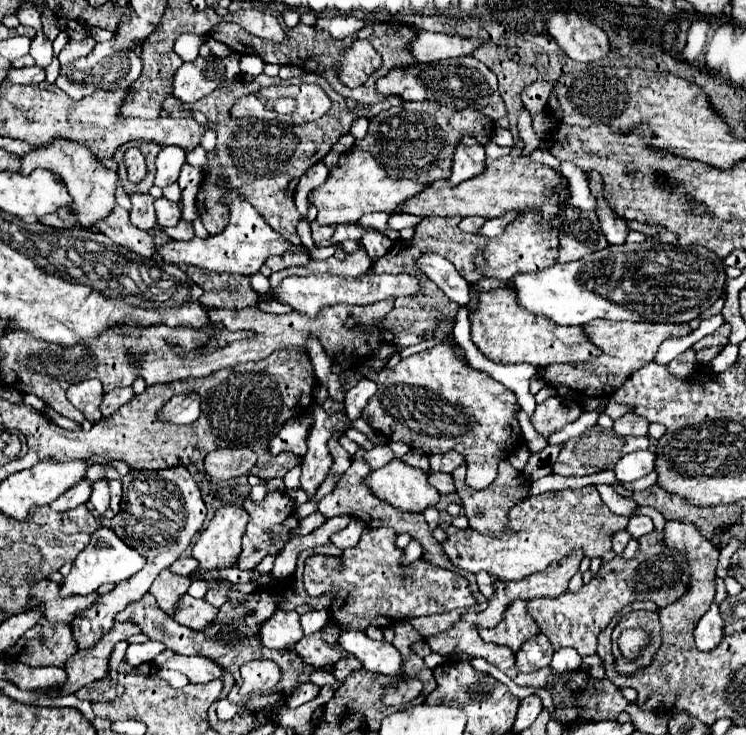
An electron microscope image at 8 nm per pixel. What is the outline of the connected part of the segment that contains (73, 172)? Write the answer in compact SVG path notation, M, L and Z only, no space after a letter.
M52 139L48 145L38 145L32 147L30 153L20 157L20 171L24 175L32 173L36 167L54 171L56 175L60 175L68 187L68 193L72 195L72 203L70 209L78 213L78 221L82 227L90 227L96 221L100 221L104 215L108 215L108 211L112 211L112 207L116 205L114 201L114 189L116 189L116 181L118 175L116 171L110 171L106 167L100 165L100 161L80 143L70 141L70 139Z

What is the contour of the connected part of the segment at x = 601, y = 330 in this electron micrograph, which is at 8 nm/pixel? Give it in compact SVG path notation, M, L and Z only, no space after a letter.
M594 319L592 323L584 325L584 333L590 337L592 343L600 345L604 351L598 359L586 363L564 363L564 365L548 365L540 371L540 377L546 383L566 383L574 391L584 397L606 397L618 391L626 379L630 379L638 369L654 361L660 343L666 337L682 337L690 333L688 323L632 323L632 321L608 321L608 319Z

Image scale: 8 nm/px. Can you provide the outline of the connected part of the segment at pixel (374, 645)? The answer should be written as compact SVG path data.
M342 631L340 645L360 659L362 667L372 673L398 677L402 671L402 655L392 643L372 641L360 631Z

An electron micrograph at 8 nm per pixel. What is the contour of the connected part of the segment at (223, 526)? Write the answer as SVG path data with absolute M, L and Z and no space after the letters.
M222 505L216 511L192 547L192 557L200 561L200 569L224 569L236 563L248 519L248 511L240 505Z

